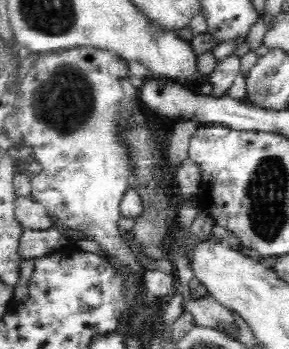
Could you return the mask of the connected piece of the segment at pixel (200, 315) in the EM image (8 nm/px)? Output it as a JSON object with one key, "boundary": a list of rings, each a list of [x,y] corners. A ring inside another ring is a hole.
{"boundary":[[[206,294],[199,299],[191,299],[184,304],[184,310],[190,312],[194,316],[195,324],[198,326],[210,326],[210,328],[218,328],[218,324],[234,324],[236,328],[238,324],[232,316],[228,307],[221,305],[212,295]]]}

